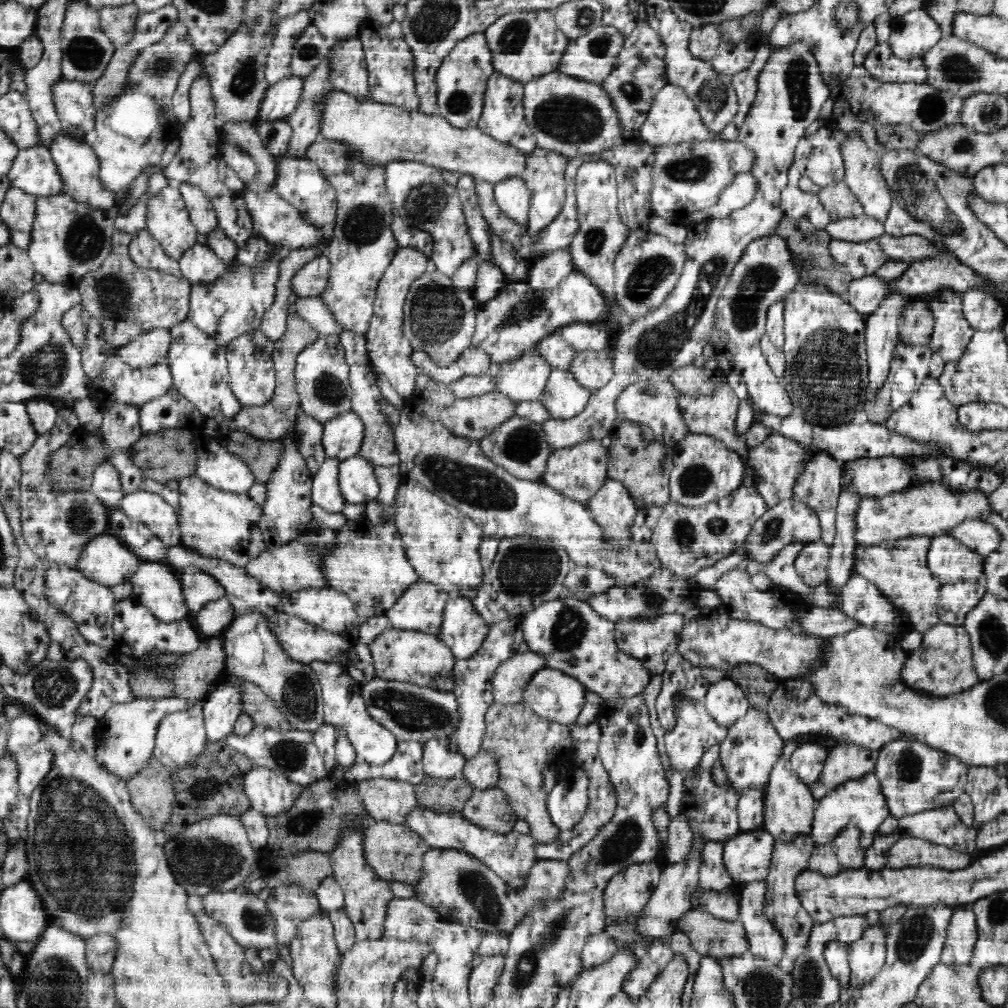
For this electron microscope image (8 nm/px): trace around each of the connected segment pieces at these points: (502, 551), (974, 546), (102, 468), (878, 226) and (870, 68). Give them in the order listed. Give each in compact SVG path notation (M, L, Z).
M529 534L501 538L491 566L484 569L482 582L476 587L454 592L454 595L467 598L486 622L497 623L513 615L524 616L542 602L560 599L562 584L572 565L570 555L562 546L554 546Z
M964 519L950 530L944 530L944 536L951 536L971 552L976 552L984 559L997 550L1000 538L996 529L981 519Z
M106 460L96 465L93 470L90 491L100 500L104 501L107 507L117 507L121 498L125 495L121 489L119 472Z
M862 213L857 217L830 221L825 231L834 240L848 242L868 242L886 233L882 221Z
M877 42L876 46L865 56L863 67L880 82L915 82L925 83L923 61L918 58L902 60L892 54L887 42Z

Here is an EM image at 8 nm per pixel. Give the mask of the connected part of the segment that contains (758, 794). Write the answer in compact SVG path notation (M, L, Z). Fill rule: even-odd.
M741 790L739 798L739 828L742 832L761 829L764 824L765 790Z

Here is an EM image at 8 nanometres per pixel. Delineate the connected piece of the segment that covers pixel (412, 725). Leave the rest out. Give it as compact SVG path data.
M378 676L361 685L362 698L370 717L386 727L397 739L424 743L430 738L447 738L455 734L460 716L459 698L456 698L454 690L439 691Z

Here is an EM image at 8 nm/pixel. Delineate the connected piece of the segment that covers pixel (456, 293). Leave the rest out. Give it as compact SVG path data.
M432 268L410 286L404 304L403 332L414 350L422 350L439 366L450 366L472 345L478 306L470 292L456 288L451 277Z

